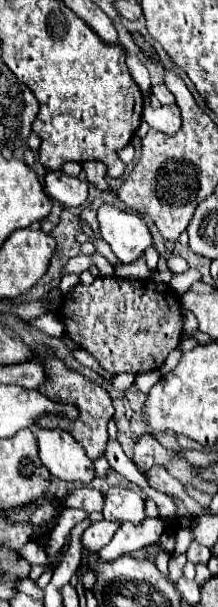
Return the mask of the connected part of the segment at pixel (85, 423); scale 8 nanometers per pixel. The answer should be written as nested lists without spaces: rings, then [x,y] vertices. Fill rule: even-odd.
[[[38,345],[36,351],[32,353],[32,357],[36,361],[40,361],[44,371],[46,371],[46,383],[42,383],[42,387],[38,387],[38,391],[42,391],[42,395],[54,399],[56,403],[74,403],[74,407],[78,407],[78,411],[82,411],[82,415],[78,415],[78,419],[74,419],[74,423],[70,423],[70,419],[54,419],[54,415],[46,415],[46,419],[38,421],[38,427],[48,427],[48,429],[60,427],[60,429],[70,431],[76,437],[76,441],[82,443],[82,447],[86,449],[86,455],[94,461],[106,449],[106,441],[108,441],[106,425],[108,425],[108,419],[114,415],[114,405],[112,405],[112,399],[110,399],[108,391],[104,387],[100,387],[98,383],[86,379],[78,371],[72,371],[46,345]]]

